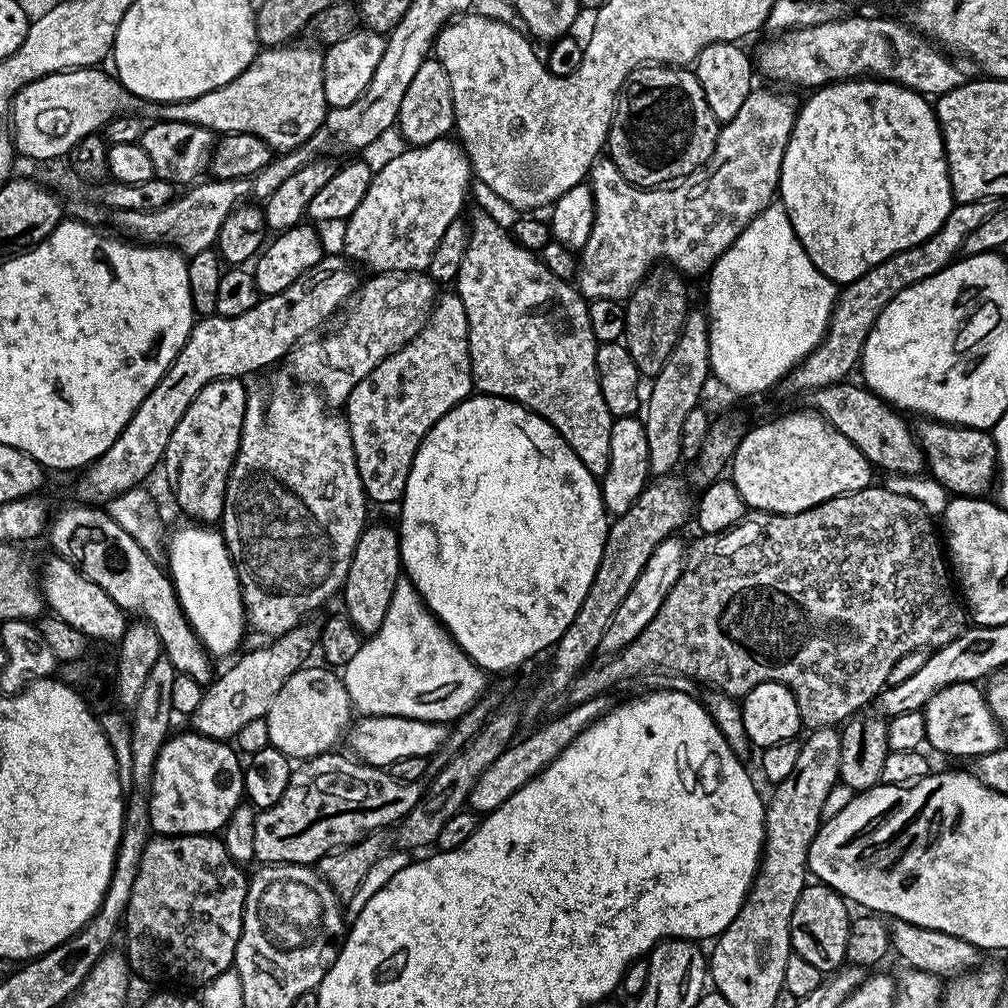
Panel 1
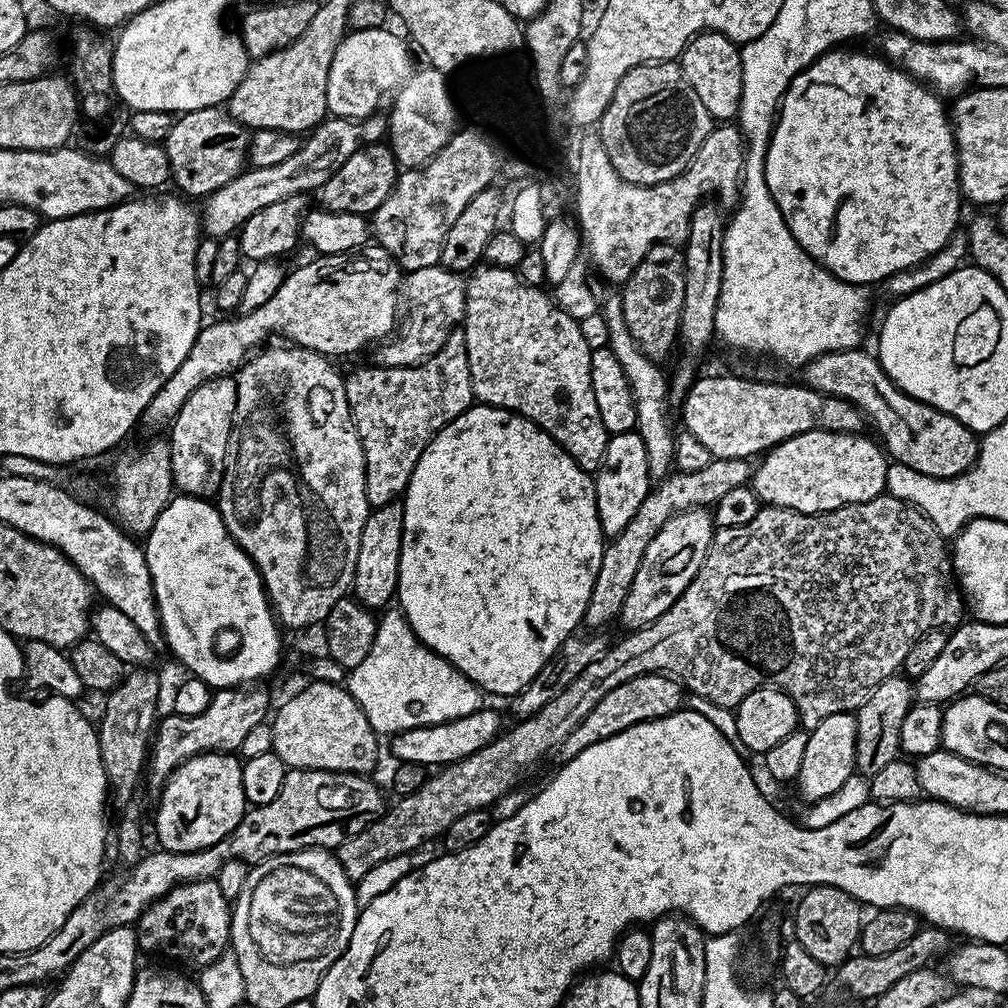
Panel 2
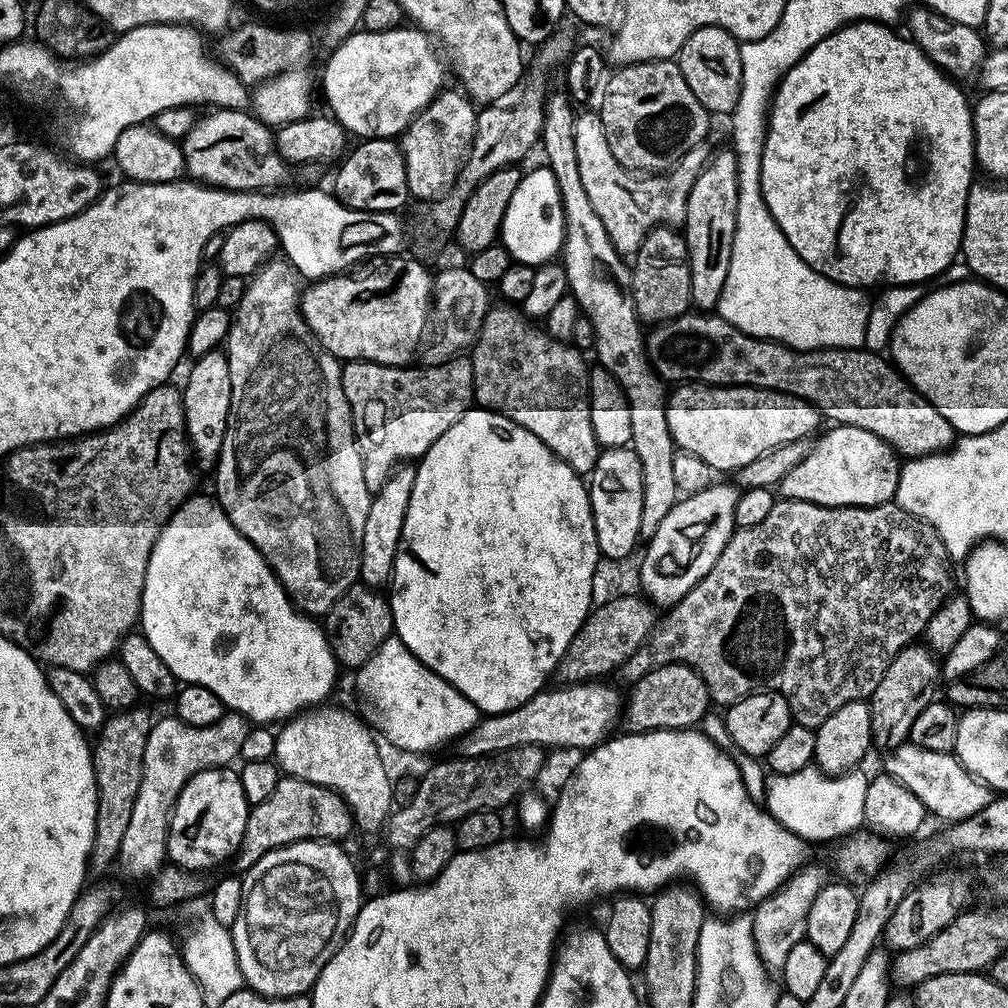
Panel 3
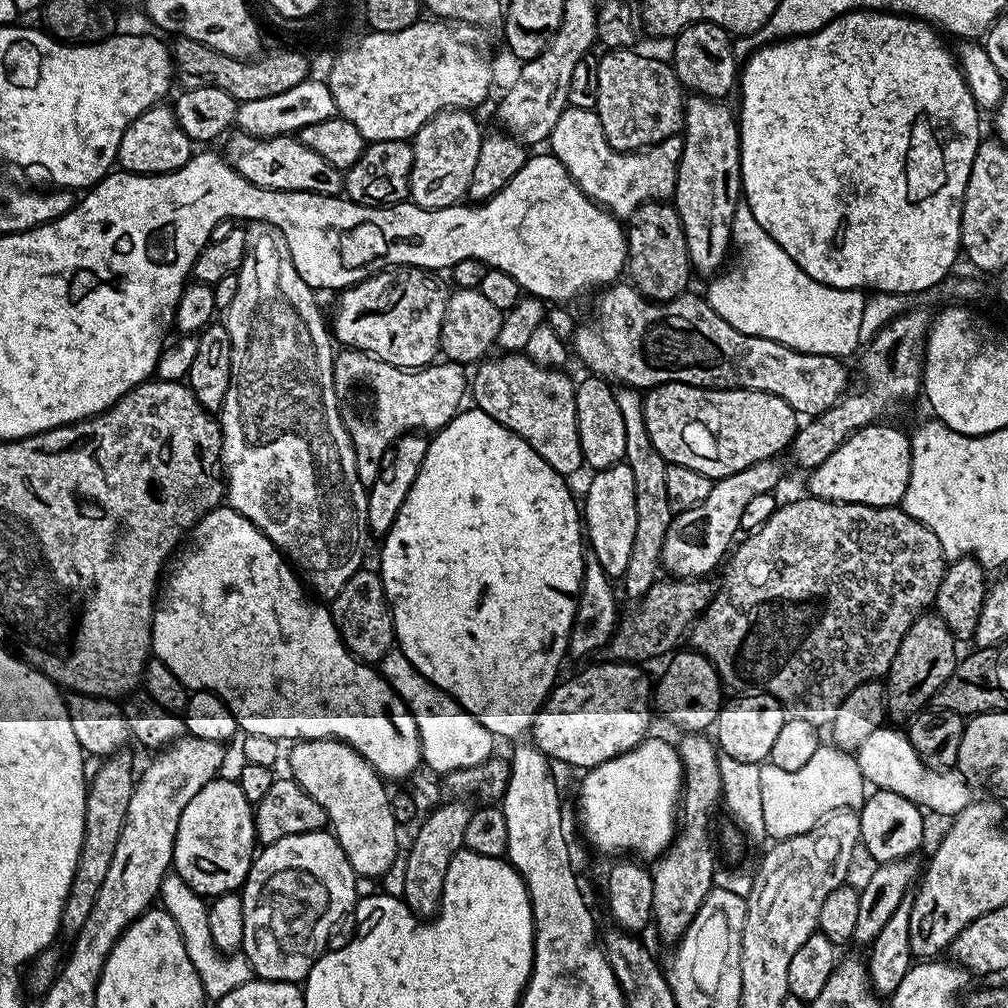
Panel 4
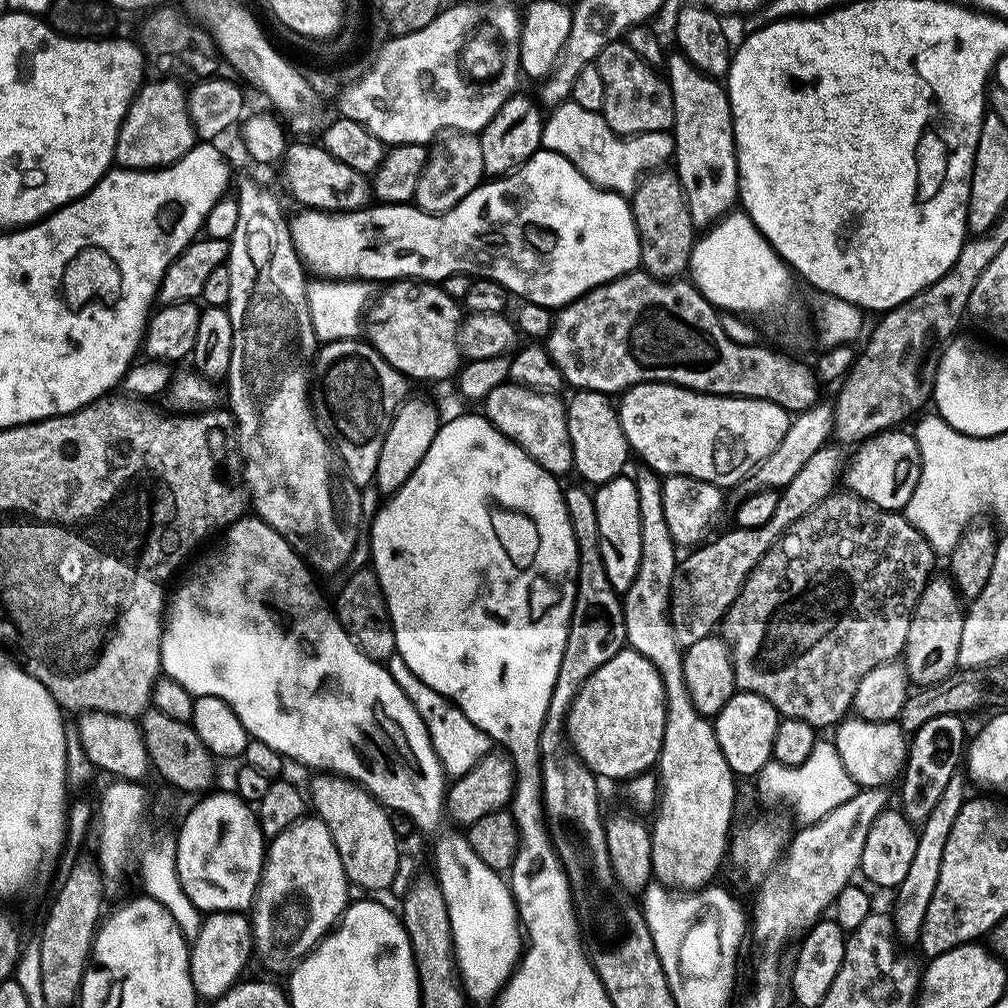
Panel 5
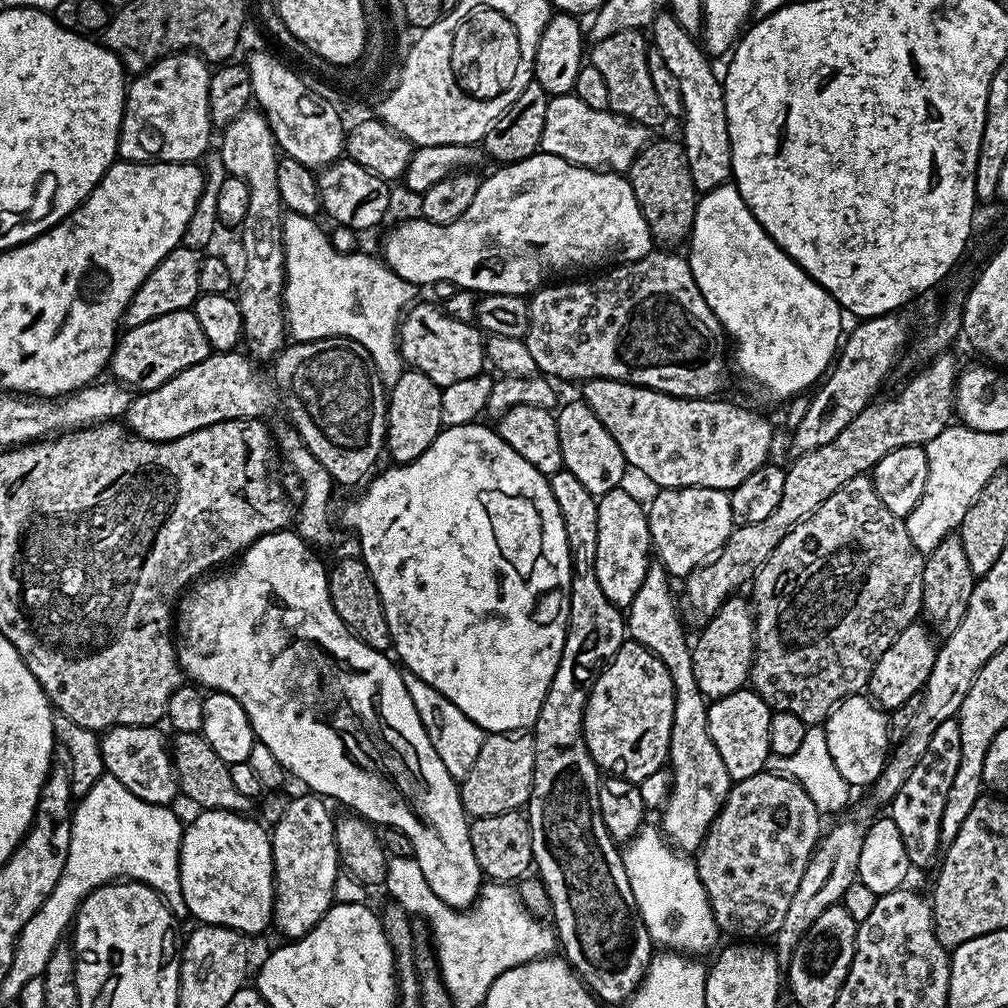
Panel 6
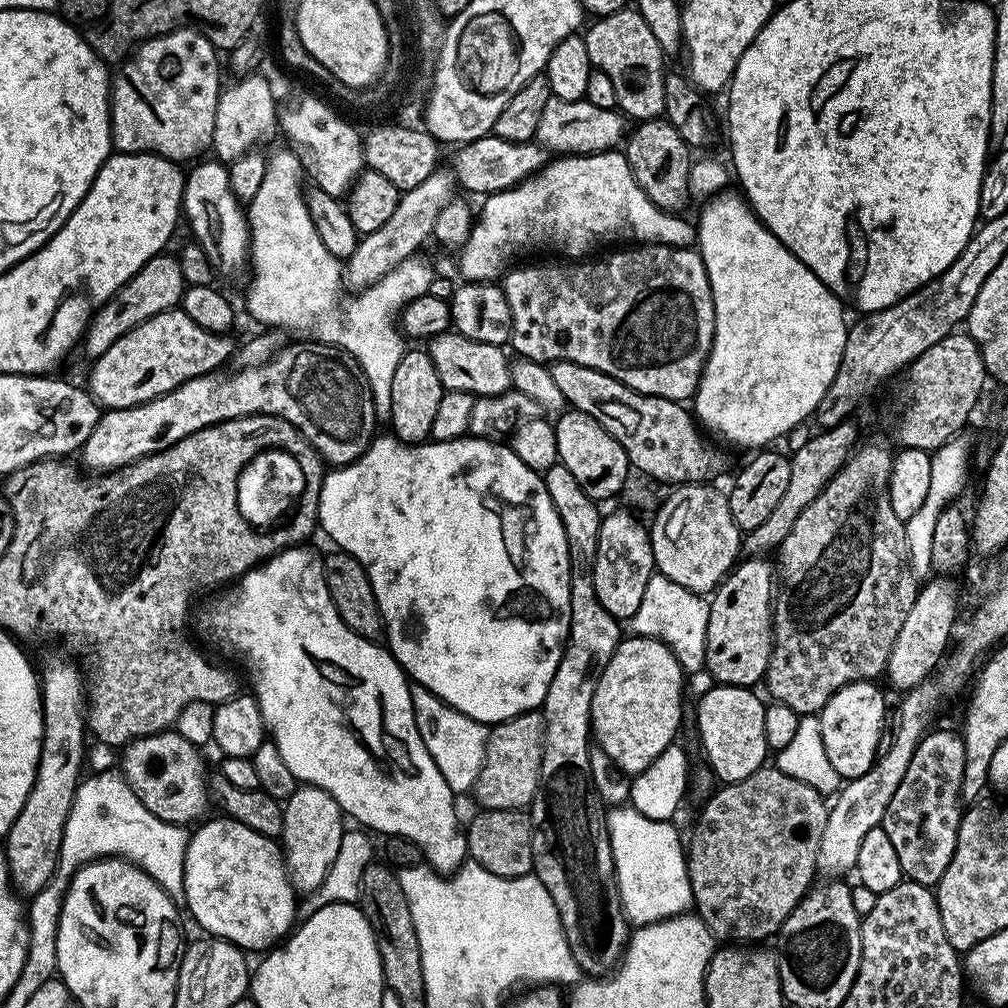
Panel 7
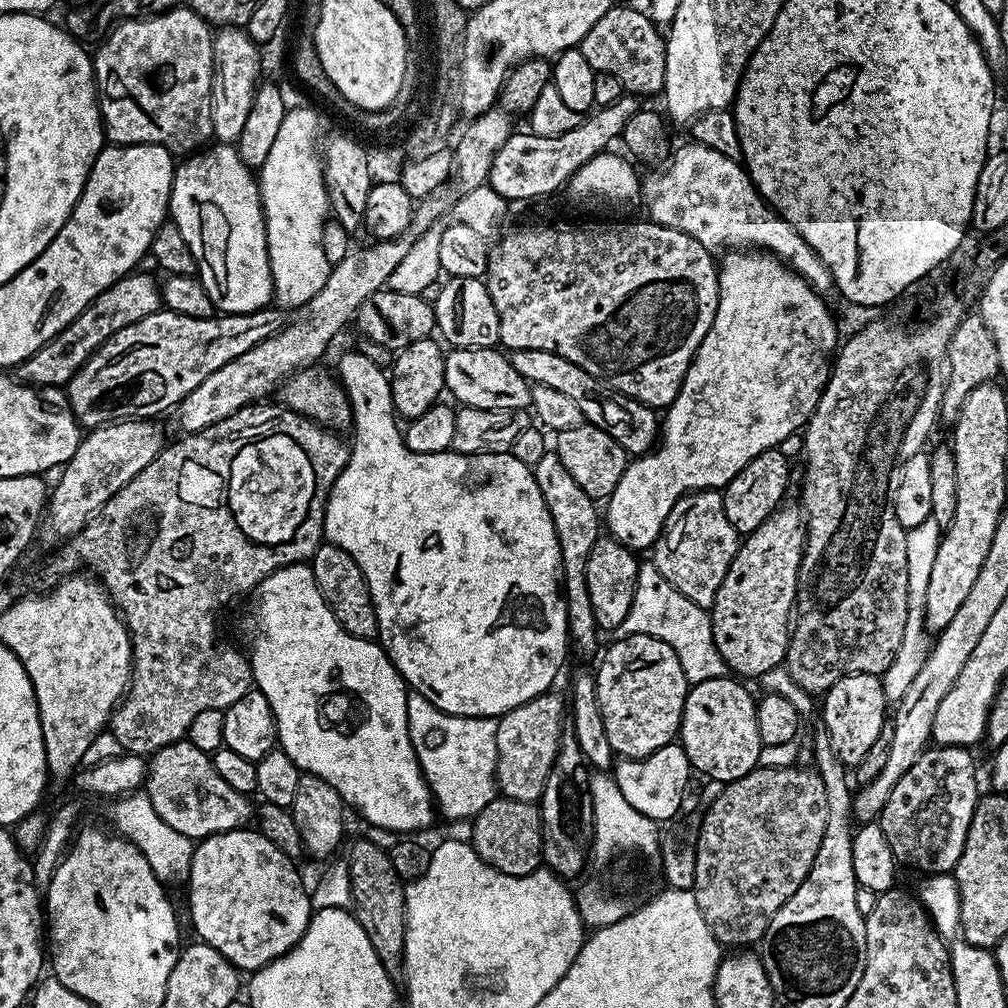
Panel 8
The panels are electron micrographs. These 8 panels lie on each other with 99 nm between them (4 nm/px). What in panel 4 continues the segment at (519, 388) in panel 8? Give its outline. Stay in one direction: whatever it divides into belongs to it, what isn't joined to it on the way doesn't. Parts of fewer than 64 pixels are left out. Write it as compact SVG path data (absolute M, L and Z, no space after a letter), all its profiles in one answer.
M389 268L367 276L360 284L343 289L339 293L340 301L336 304L336 313L330 316L330 332L337 345L345 349L355 349L376 356L382 362L393 364L396 368L427 368L437 359L440 352L442 318L446 314L449 293L423 268Z

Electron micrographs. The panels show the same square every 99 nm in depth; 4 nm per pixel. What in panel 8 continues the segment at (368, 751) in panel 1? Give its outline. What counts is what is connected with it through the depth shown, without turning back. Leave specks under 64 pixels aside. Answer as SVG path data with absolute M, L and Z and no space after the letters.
M634 634L612 640L609 645L600 660L600 669L594 672L606 738L610 738L617 757L644 759L677 739L690 685L678 662L678 654L658 638Z

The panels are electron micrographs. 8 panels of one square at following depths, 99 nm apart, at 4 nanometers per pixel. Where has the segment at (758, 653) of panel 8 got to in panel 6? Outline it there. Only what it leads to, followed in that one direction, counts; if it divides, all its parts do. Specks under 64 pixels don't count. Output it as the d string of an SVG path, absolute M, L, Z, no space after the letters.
M743 595L731 596L721 608L719 614L709 620L699 629L700 637L695 637L692 644L692 657L694 658L694 678L698 682L698 690L709 701L720 700L726 694L741 691L749 683L752 674L752 659L756 653L756 621L753 609Z

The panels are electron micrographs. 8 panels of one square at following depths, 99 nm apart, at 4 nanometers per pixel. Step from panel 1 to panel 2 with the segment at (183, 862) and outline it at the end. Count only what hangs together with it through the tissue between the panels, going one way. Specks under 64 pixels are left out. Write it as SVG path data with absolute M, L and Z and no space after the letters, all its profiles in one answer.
M215 879L195 880L172 888L161 900L155 900L136 921L136 946L141 953L177 960L199 970L214 962L226 951L232 935L230 901L219 890Z

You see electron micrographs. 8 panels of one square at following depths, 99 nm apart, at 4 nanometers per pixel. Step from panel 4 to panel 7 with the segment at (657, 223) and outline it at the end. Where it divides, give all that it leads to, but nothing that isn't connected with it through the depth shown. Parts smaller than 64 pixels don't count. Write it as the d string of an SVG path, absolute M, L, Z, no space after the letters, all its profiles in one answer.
M666 118L645 120L637 123L633 132L627 133L626 143L622 151L628 158L628 165L646 198L654 202L662 211L676 214L681 211L687 200L690 200L690 170L694 163L693 149L682 142L682 134L678 134L674 126L670 126Z

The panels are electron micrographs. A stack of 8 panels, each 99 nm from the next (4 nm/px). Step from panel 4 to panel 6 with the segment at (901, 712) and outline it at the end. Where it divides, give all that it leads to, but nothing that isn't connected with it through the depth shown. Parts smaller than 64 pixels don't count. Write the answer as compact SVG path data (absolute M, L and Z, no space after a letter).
M958 534L942 538L934 550L926 553L922 570L922 616L937 637L943 638L958 630L958 622L962 622L966 614L977 579L970 570L970 562L966 559L962 538Z

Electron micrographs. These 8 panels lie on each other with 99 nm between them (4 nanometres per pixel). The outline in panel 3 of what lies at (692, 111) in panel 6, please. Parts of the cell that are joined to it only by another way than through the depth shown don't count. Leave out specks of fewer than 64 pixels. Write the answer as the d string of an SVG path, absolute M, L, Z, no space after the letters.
M724 146L711 153L704 169L698 174L686 202L682 235L688 247L690 262L691 307L711 313L722 298L726 274L730 270L730 250L734 246L734 226L738 210L738 170L736 154Z

